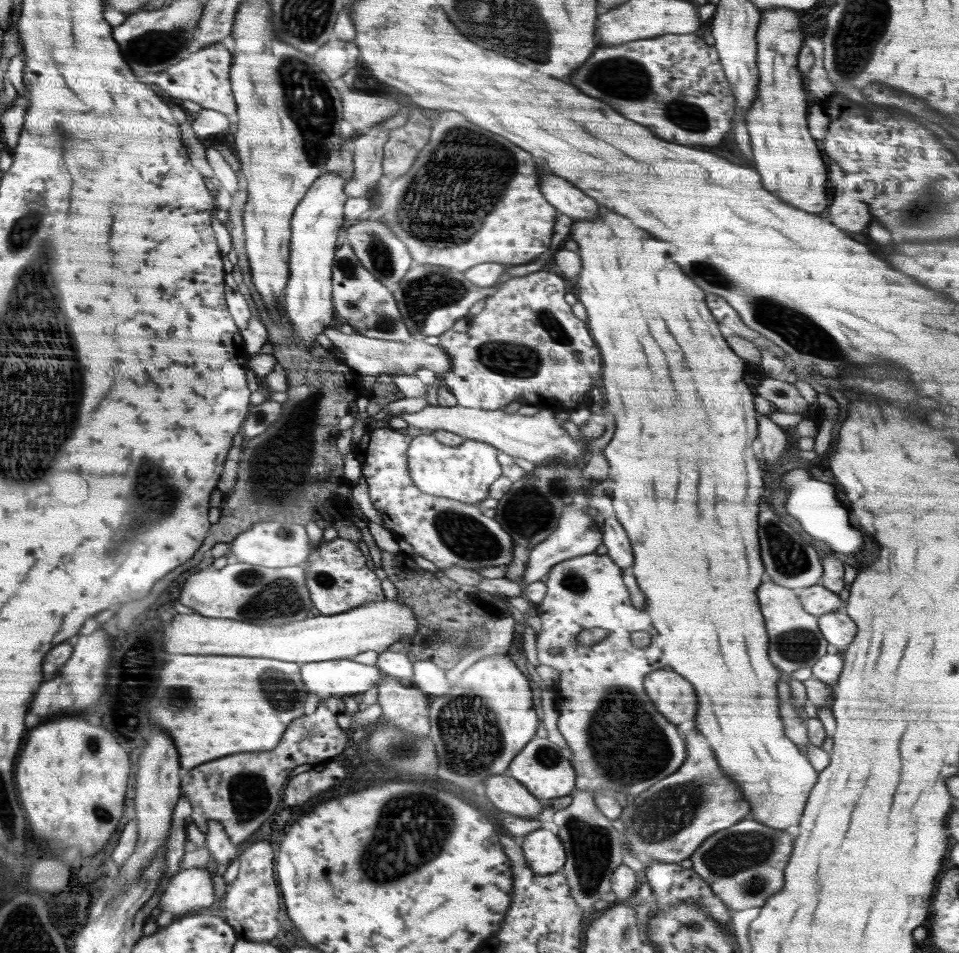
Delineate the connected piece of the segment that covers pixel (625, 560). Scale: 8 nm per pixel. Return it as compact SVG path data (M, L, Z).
M611 515L606 518L602 527L603 543L608 549L607 555L622 569L625 570L634 564L632 547L622 524Z

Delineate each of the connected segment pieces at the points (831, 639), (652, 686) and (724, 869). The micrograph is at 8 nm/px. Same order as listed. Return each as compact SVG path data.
M843 609L818 617L818 625L830 650L834 651L848 649L857 632L856 624L845 614Z
M661 669L644 676L643 685L656 710L672 724L694 720L696 694L689 680L674 671Z
M754 818L740 820L730 828L715 832L696 849L690 858L693 864L692 869L705 880L712 892L732 909L746 910L746 908L762 907L768 898L784 887L784 869L791 859L795 835L795 830L778 830Z

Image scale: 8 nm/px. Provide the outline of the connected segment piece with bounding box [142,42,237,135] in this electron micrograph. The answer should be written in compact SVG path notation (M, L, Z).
M217 42L216 44L200 47L196 51L190 52L188 56L184 57L184 59L180 61L177 61L176 64L169 65L167 69L164 69L164 72L157 72L156 74L148 74L148 76L144 76L142 80L148 80L148 83L156 84L156 86L158 86L158 88L161 90L162 94L164 96L168 96L173 101L178 100L181 103L184 100L192 100L192 102L197 102L198 104L200 104L202 109L212 109L212 110L217 110L218 112L223 112L226 116L230 117L230 125L232 125L231 131L228 132L228 134L230 135L233 130L233 127L236 126L236 122L237 122L237 106L236 106L234 97L232 96L233 92L231 89L231 80L229 75L230 69L231 69L231 63L232 63L232 54L228 51L228 49L226 49L226 47L224 46L224 43Z

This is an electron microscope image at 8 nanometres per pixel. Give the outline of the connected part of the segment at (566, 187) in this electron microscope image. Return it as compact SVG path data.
M538 172L540 174L540 192L542 196L558 208L558 212L564 212L576 220L588 220L598 216L598 202L586 196L582 190L566 182L564 178L550 174L550 172Z

